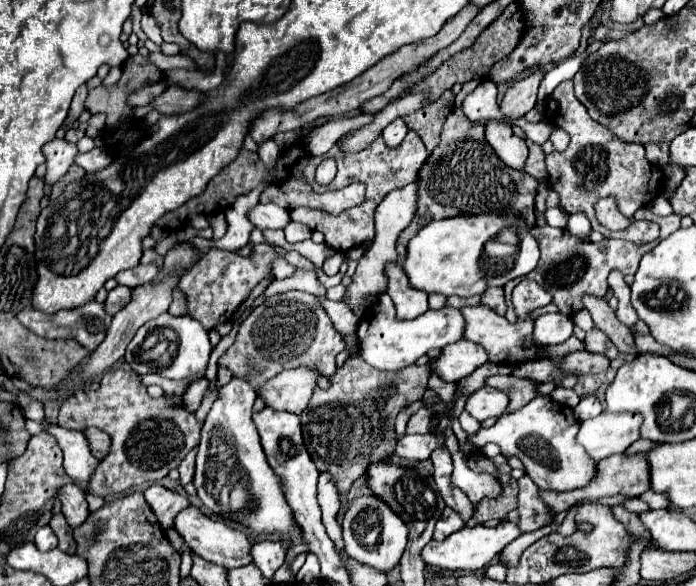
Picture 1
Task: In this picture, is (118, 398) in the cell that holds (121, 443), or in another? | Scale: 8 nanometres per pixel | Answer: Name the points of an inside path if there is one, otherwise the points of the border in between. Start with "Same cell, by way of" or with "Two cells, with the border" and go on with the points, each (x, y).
Same cell, by way of (121, 438)

